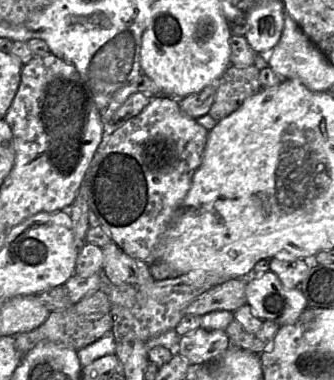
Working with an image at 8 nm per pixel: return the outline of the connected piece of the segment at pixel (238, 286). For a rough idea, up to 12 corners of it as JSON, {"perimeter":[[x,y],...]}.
{"perimeter":[[248,278],[230,279],[206,291],[185,315],[235,312],[246,304]]}

